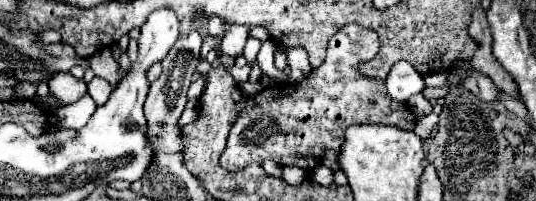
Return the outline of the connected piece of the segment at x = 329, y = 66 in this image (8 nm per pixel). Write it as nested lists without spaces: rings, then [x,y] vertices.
[[[359,24],[343,26],[329,40],[323,66],[315,68],[301,84],[277,82],[253,98],[253,106],[243,110],[229,132],[221,166],[235,172],[253,162],[275,160],[281,166],[299,166],[311,172],[319,166],[325,150],[341,150],[343,134],[351,124],[387,124],[413,130],[417,122],[415,114],[409,106],[389,98],[385,80],[359,74],[359,64],[371,60],[377,52],[379,40],[373,30]]]

